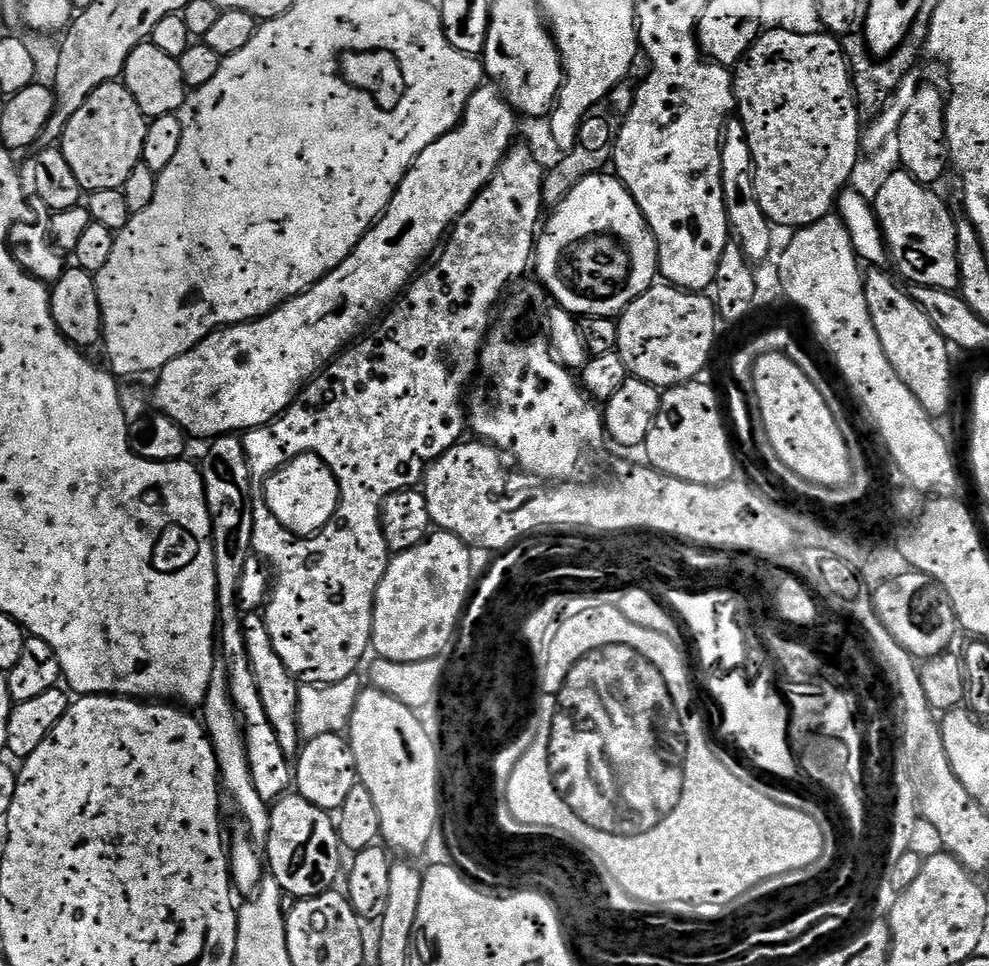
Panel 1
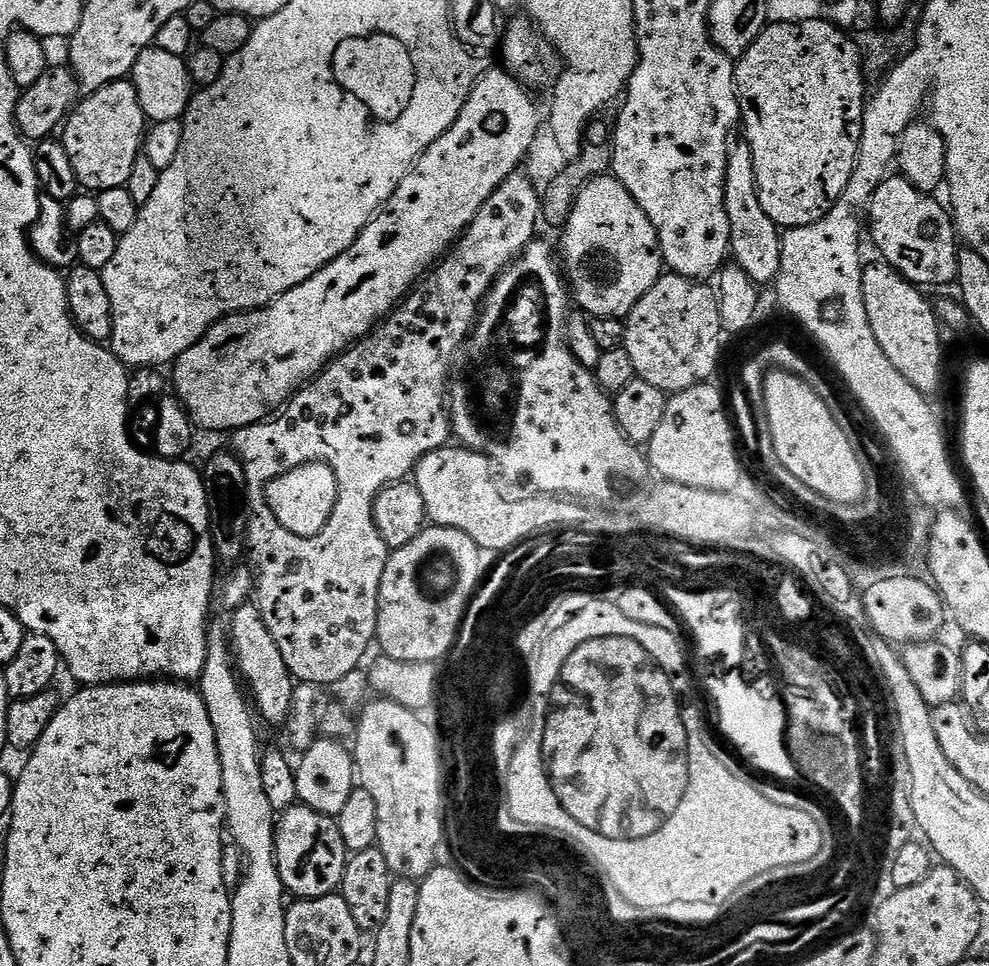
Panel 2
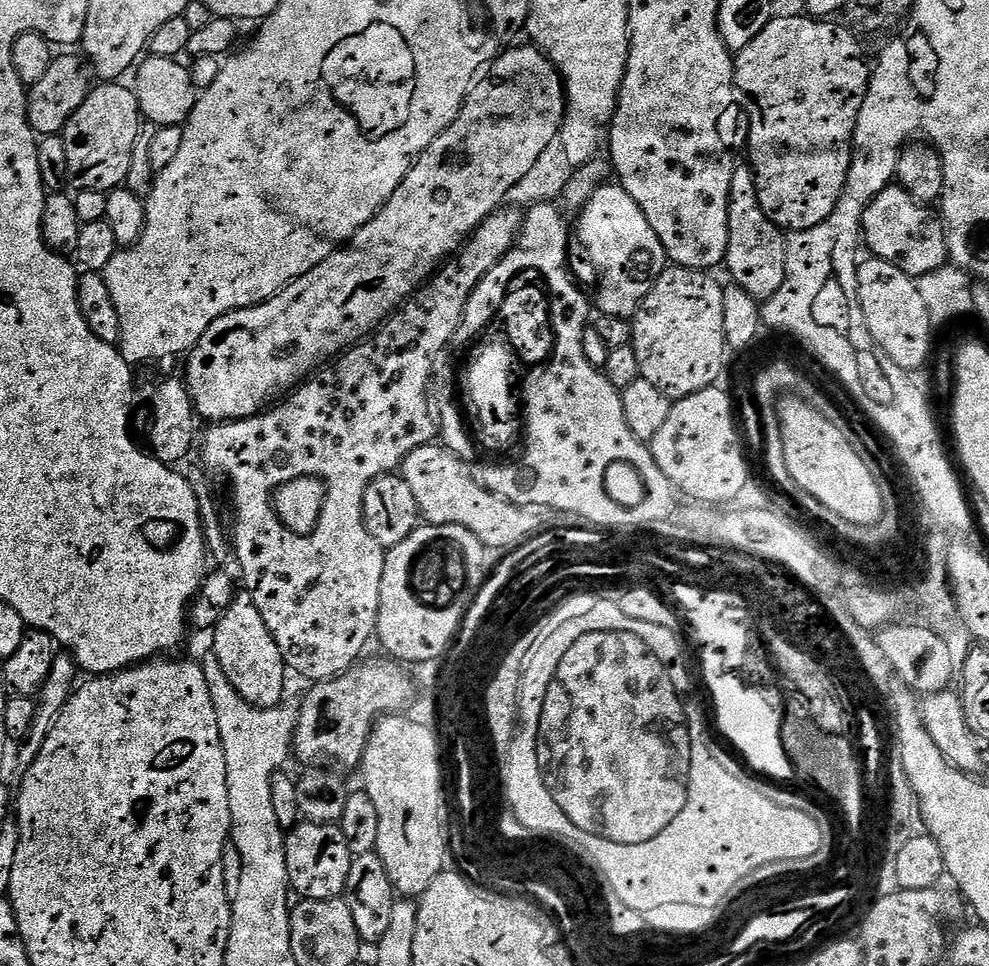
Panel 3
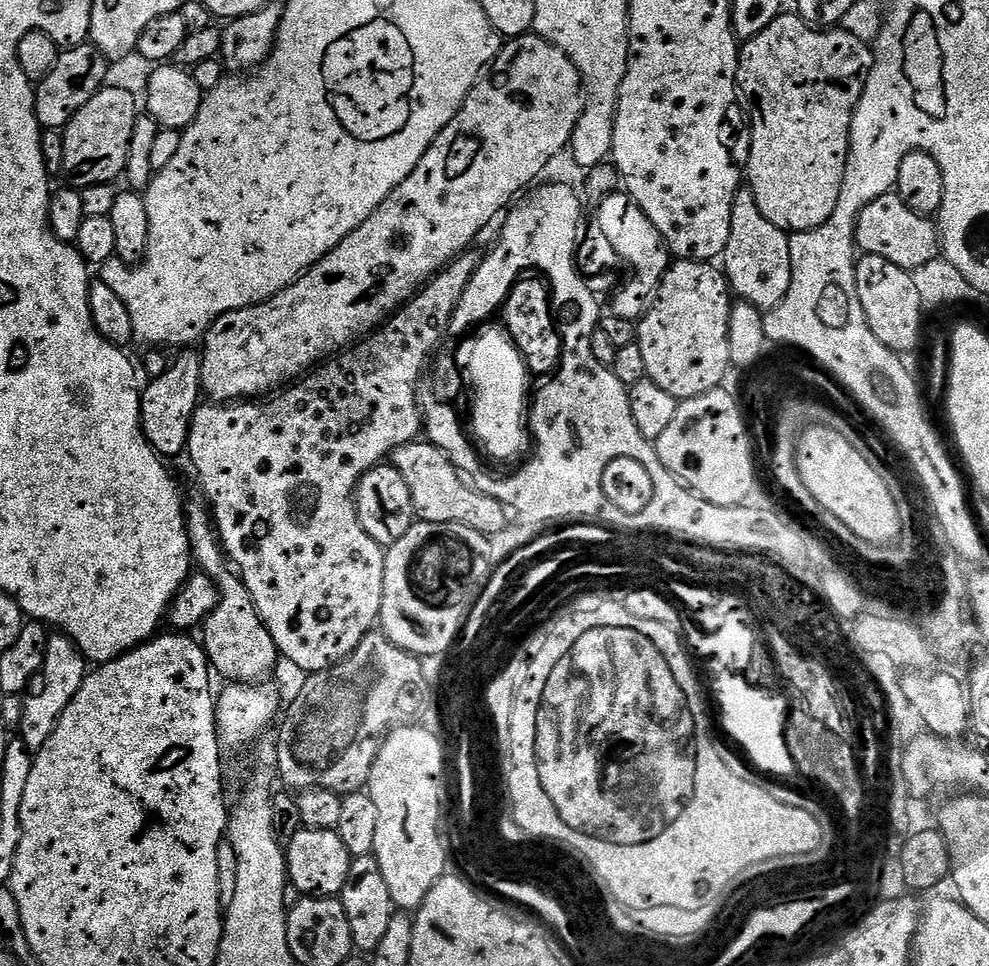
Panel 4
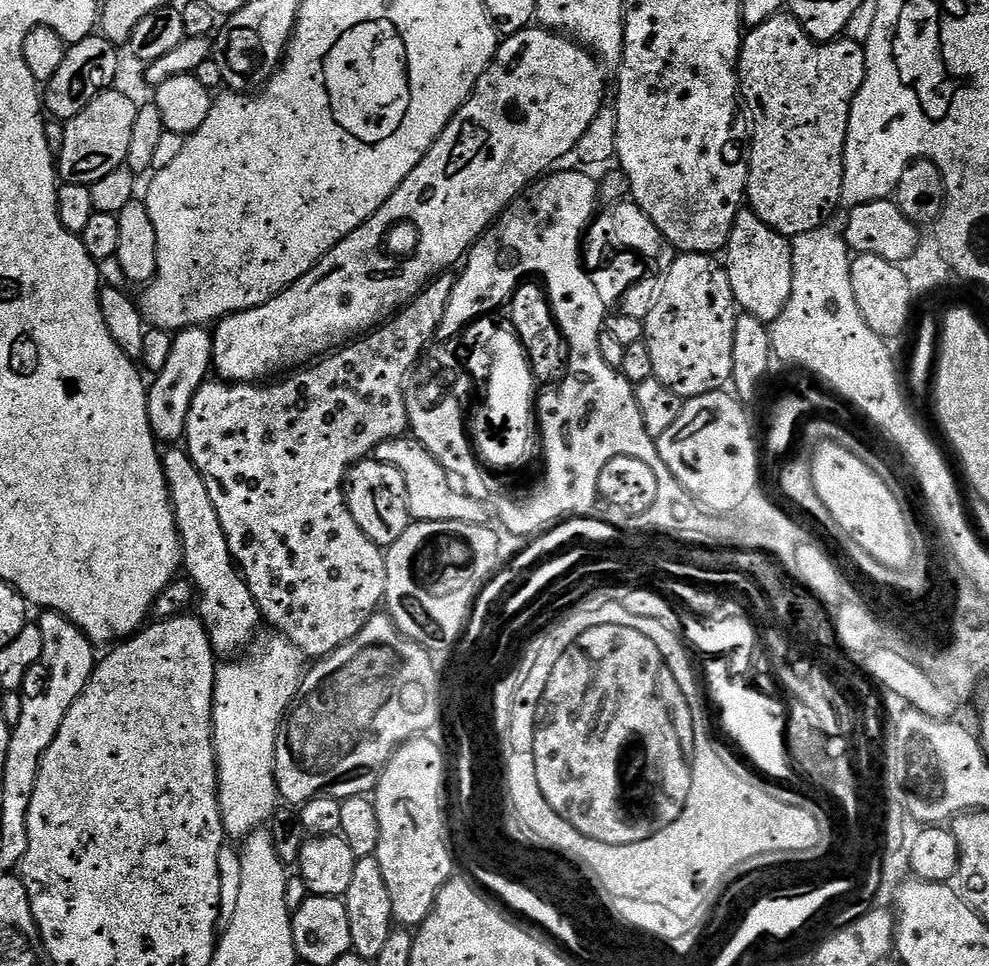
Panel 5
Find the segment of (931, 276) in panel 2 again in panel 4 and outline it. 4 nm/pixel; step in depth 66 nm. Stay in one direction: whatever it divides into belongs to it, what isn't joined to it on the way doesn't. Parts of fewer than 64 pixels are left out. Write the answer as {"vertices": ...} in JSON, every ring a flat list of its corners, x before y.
{"vertices":[[889,190,885,196,874,198,858,214,856,223,856,246,865,256,886,258,894,266,915,270,937,259,942,252,942,236,936,233,933,221,927,216,919,216,895,191]]}

